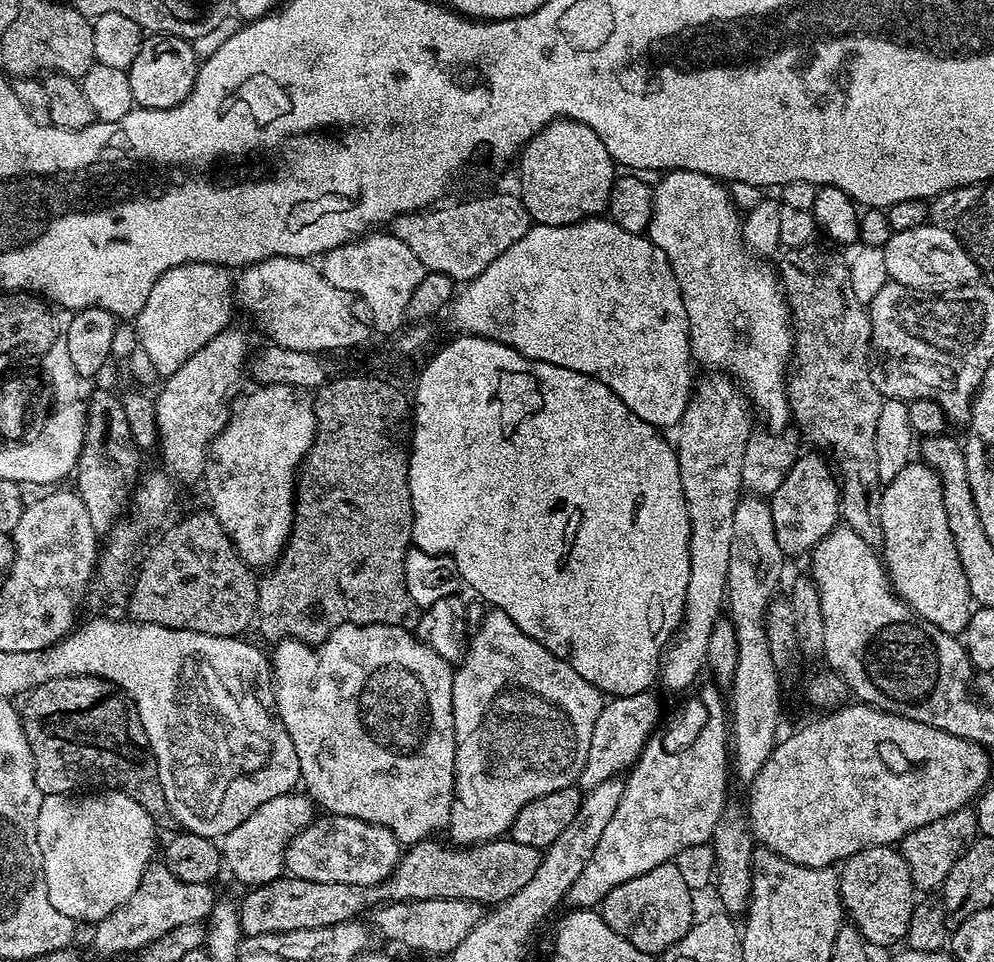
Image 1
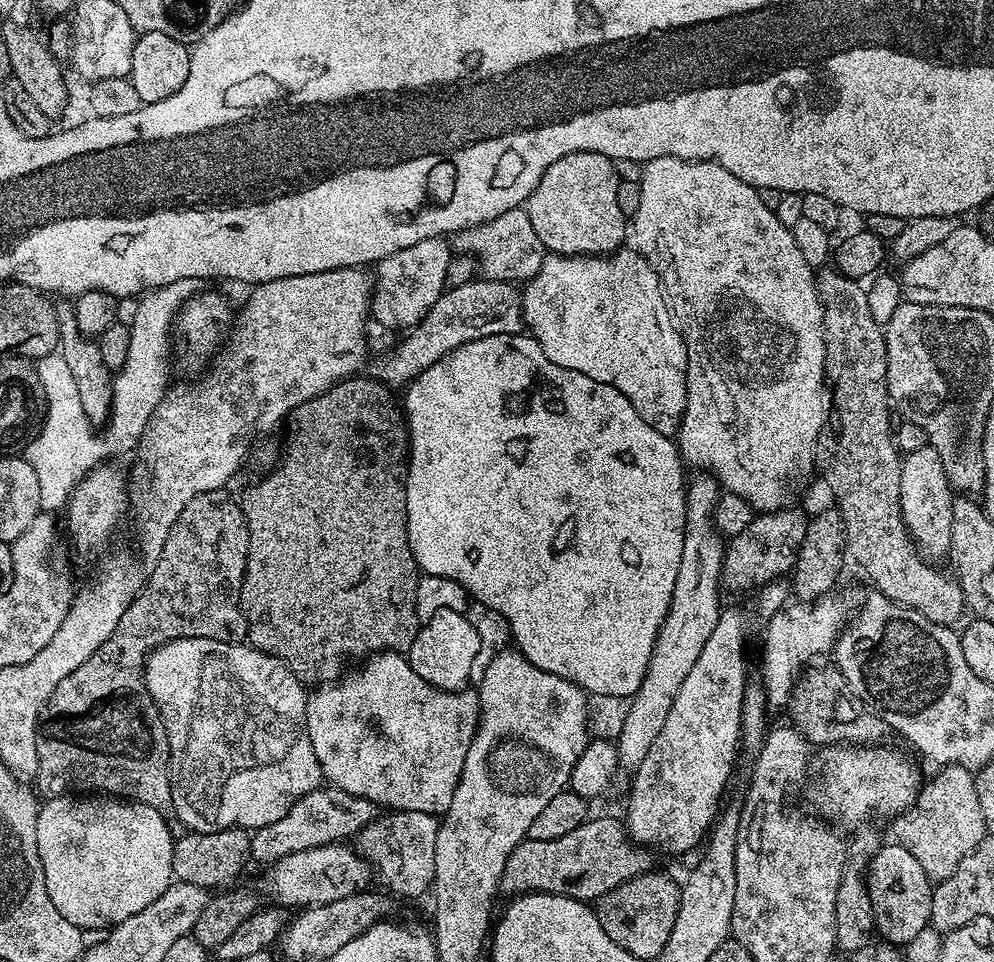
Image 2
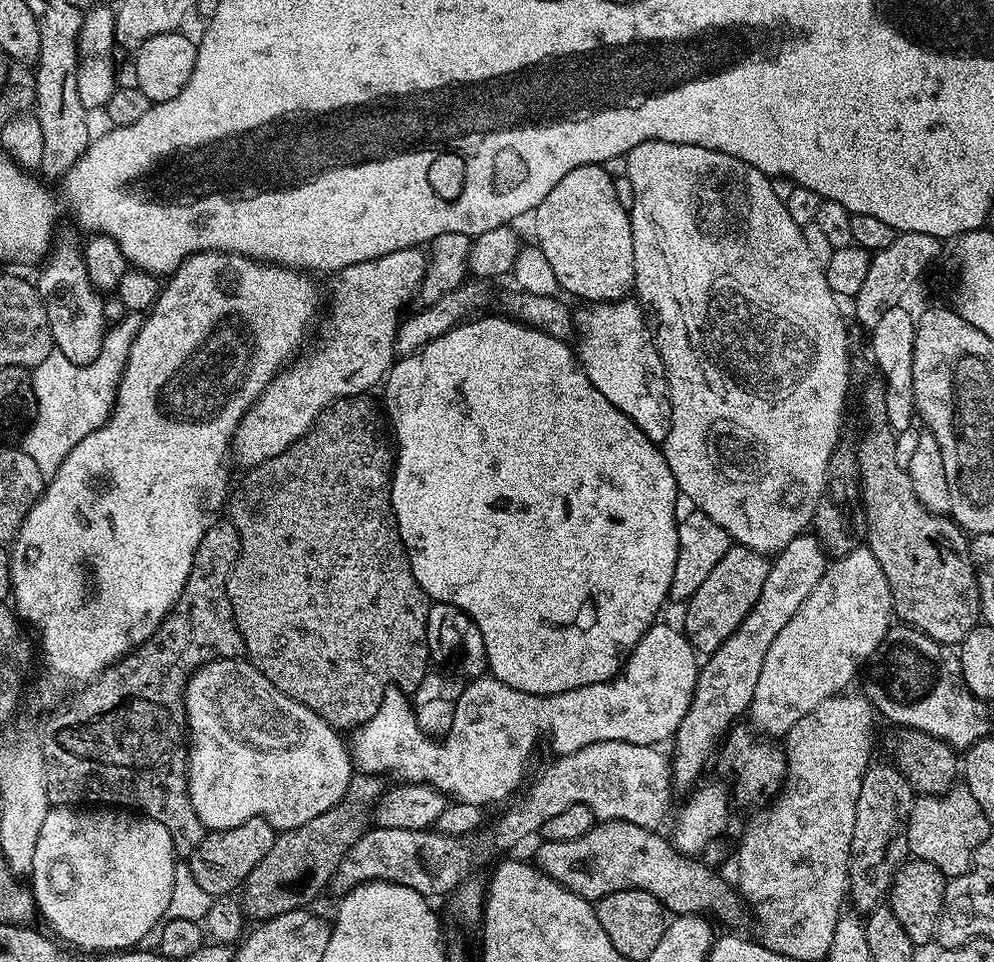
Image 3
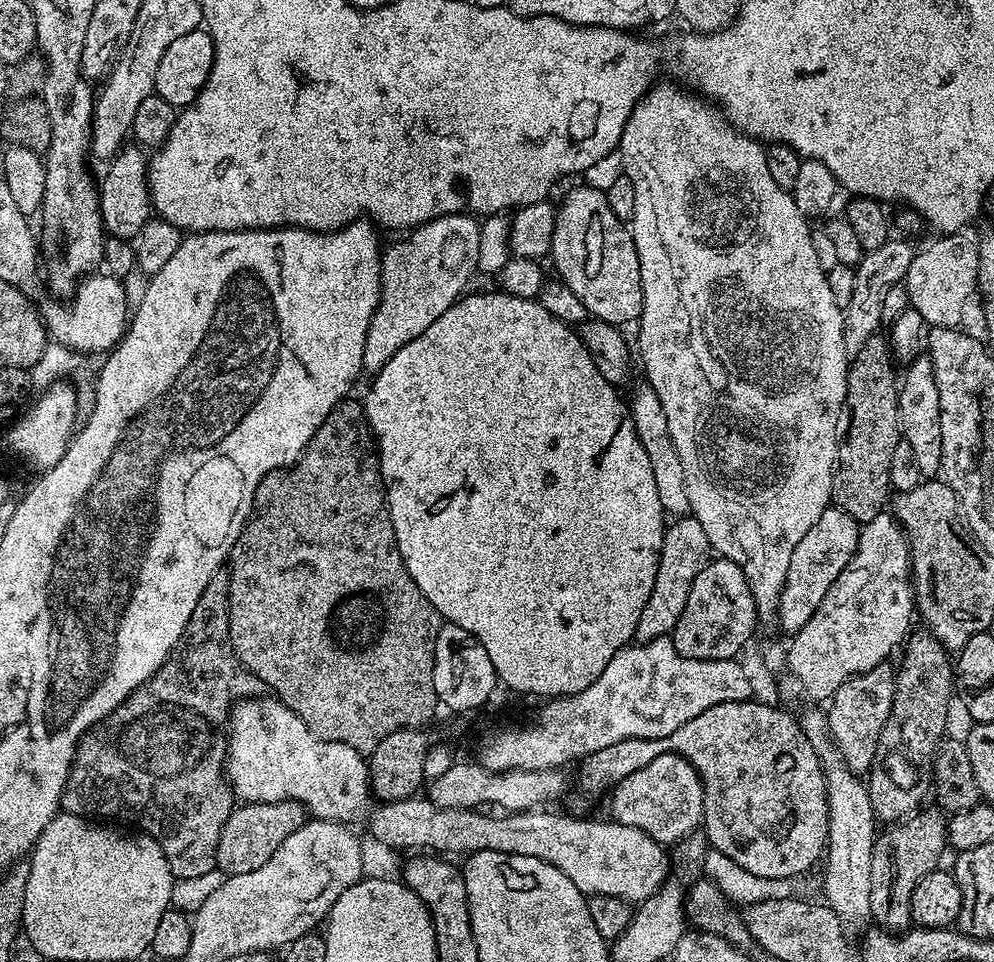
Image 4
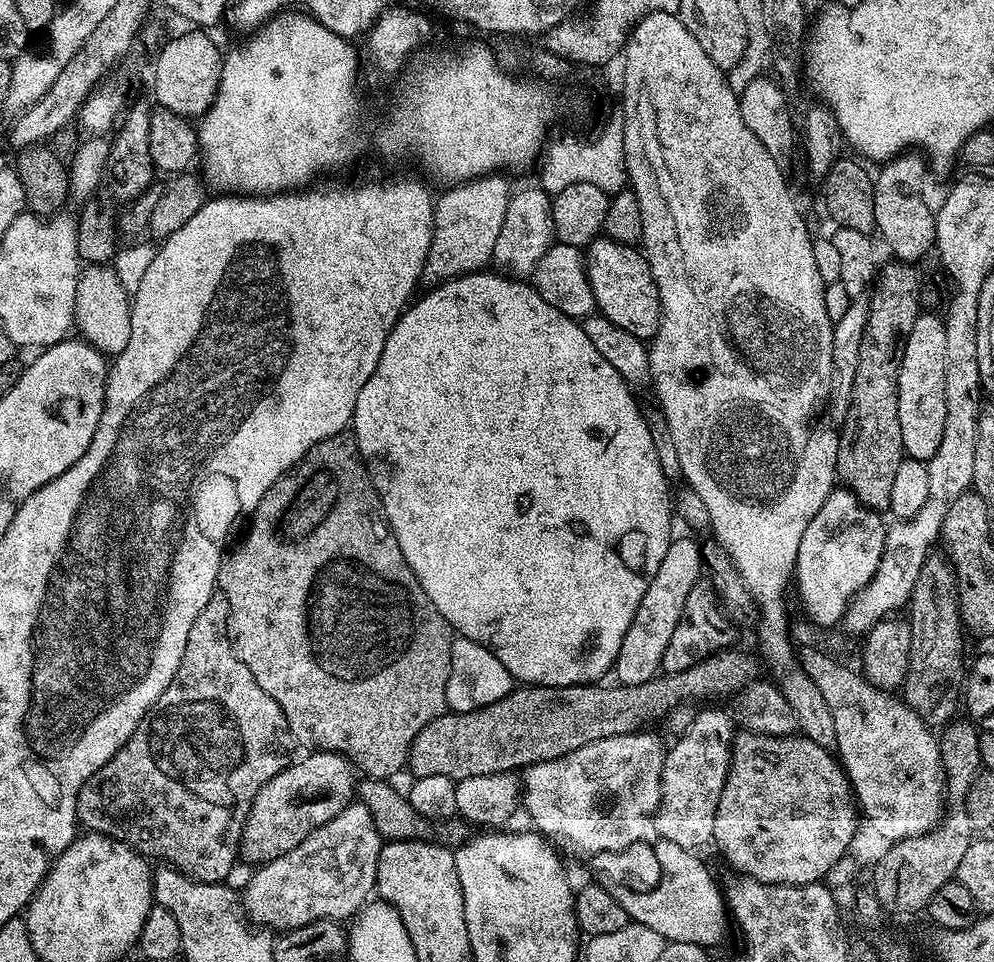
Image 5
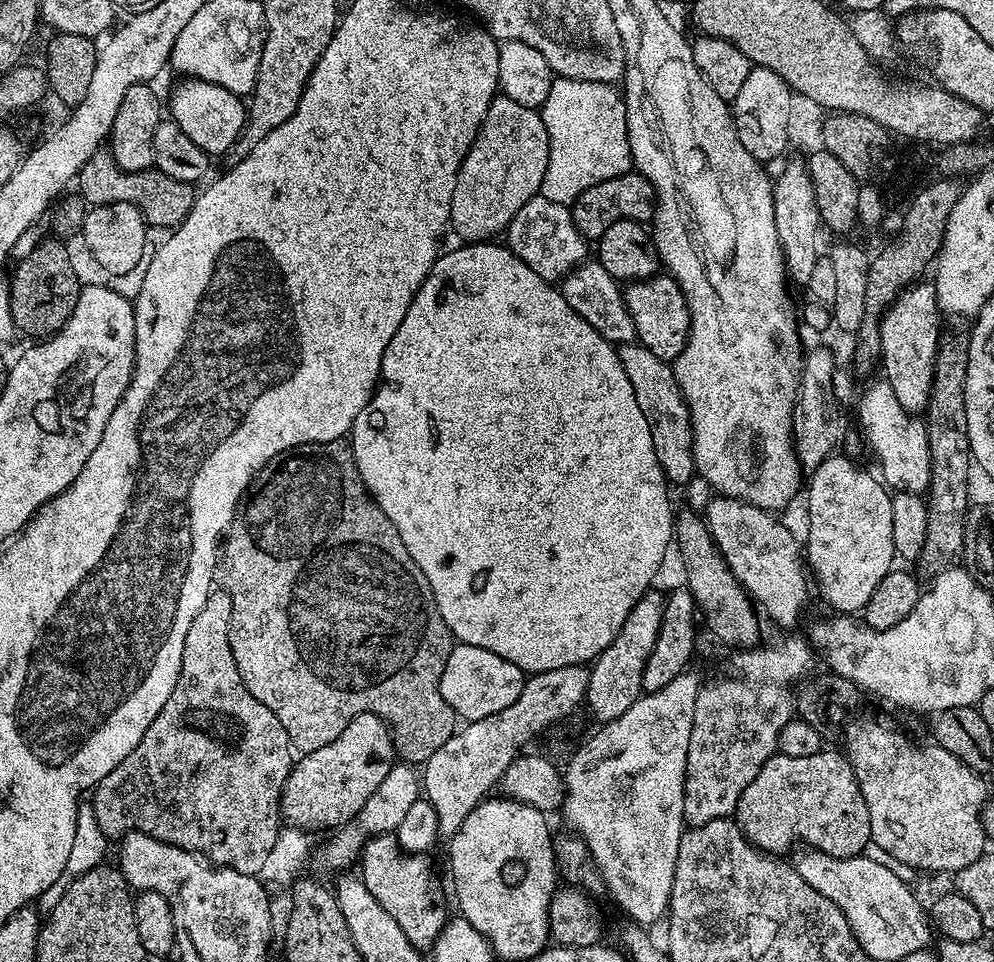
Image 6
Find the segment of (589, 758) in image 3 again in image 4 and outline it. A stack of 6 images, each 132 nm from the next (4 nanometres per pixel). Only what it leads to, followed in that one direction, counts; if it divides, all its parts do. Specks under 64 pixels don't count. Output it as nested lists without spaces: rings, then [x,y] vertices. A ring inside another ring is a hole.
[[[662,752],[640,770],[634,770],[611,789],[612,816],[618,824],[634,826],[665,846],[693,835],[704,819],[704,791],[700,776],[686,758]]]

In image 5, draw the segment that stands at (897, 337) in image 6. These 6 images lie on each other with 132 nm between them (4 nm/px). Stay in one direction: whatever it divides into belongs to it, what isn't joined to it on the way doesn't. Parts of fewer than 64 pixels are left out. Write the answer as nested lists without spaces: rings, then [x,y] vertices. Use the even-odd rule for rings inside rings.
[[[921,314],[914,322],[914,330],[910,330],[904,339],[904,353],[898,370],[898,426],[902,426],[902,446],[907,459],[926,462],[934,458],[946,431],[946,326],[939,315]]]

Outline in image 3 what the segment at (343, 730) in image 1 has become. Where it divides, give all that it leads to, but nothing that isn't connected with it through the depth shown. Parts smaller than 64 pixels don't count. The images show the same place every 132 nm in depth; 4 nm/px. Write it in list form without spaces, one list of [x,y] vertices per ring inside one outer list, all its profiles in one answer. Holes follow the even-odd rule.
[[[657,622],[636,643],[620,671],[606,682],[578,686],[578,690],[566,690],[553,696],[535,696],[514,690],[514,686],[506,686],[506,682],[501,680],[489,679],[488,704],[476,700],[465,708],[464,705],[458,706],[454,710],[453,726],[441,740],[428,736],[419,728],[409,697],[393,686],[386,690],[378,706],[378,714],[351,733],[350,757],[360,772],[369,772],[381,778],[387,777],[387,772],[393,772],[397,781],[429,784],[455,803],[489,806],[498,803],[519,786],[540,736],[548,736],[556,756],[574,754],[574,750],[582,750],[582,746],[590,746],[594,742],[624,741],[656,746],[666,739],[669,741],[693,700],[699,665],[698,654],[683,631],[679,627]]]

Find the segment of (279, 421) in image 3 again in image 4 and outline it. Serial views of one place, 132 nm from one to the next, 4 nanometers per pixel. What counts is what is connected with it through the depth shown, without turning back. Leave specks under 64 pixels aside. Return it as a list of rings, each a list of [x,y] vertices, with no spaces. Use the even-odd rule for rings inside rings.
[[[451,212],[449,216],[436,216],[430,222],[413,228],[407,233],[405,240],[396,240],[380,253],[380,301],[372,315],[372,321],[366,334],[364,347],[363,371],[375,374],[406,346],[406,342],[414,342],[422,330],[427,330],[436,319],[442,318],[450,306],[454,306],[461,296],[465,295],[472,275],[479,269],[479,240],[481,221],[475,215],[464,212]]]

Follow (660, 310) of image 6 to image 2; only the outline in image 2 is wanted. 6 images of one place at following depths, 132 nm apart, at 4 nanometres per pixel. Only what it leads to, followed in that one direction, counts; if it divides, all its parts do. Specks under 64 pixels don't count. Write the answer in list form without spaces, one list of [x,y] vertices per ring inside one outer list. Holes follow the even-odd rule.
[[[570,152],[551,164],[526,201],[534,234],[538,234],[545,249],[558,256],[602,256],[617,251],[626,240],[626,217],[618,207],[620,181],[615,163],[606,154]]]

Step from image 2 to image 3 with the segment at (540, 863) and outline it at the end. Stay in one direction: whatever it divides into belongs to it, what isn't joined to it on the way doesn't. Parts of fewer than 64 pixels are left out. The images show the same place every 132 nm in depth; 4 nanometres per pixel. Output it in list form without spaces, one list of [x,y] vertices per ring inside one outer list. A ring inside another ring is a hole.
[[[606,820],[596,822],[588,833],[569,841],[548,841],[540,844],[534,863],[541,872],[551,880],[558,882],[566,890],[578,894],[583,900],[598,901],[606,898],[606,894],[618,894],[618,890],[646,890],[654,894],[669,913],[676,916],[699,916],[711,914],[724,924],[736,924],[746,916],[744,897],[731,883],[727,884],[712,868],[707,868],[696,858],[684,856],[672,845],[667,835],[659,836],[659,831],[634,826],[632,822]]]

